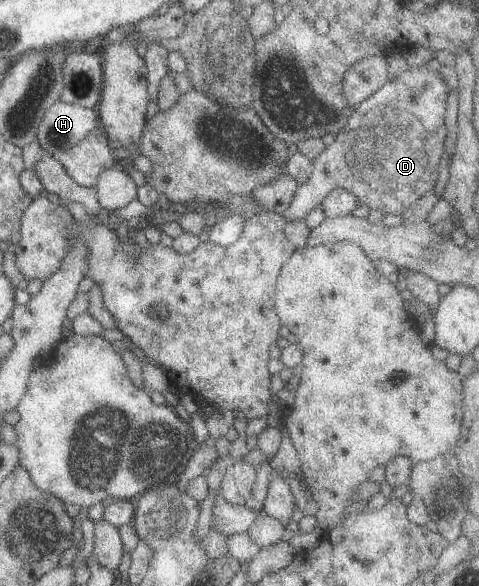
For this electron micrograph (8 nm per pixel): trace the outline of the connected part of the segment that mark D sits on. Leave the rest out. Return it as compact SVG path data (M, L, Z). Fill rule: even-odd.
M412 59L409 66L392 79L385 81L373 94L356 106L347 116L345 126L336 134L335 140L311 160L307 180L298 185L283 212L287 221L301 219L312 208L319 205L334 188L350 192L358 204L365 204L369 210L401 214L419 197L433 189L437 179L437 164L443 153L443 140L446 136L444 125L445 99L449 89L443 78L437 76L436 66Z

